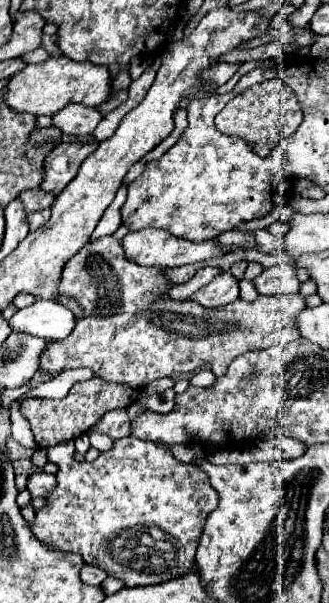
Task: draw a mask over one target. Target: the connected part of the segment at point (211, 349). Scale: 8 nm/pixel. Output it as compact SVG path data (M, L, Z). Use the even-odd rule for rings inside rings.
M114 237L90 239L84 249L80 249L68 265L64 265L60 277L60 297L76 297L80 301L80 309L84 309L84 317L76 317L76 329L66 337L66 341L50 341L44 353L40 355L40 373L42 375L58 375L68 369L88 367L94 375L109 382L124 383L132 389L142 389L150 382L184 371L194 371L200 365L208 363L216 377L220 377L230 361L246 351L268 349L272 345L286 345L300 337L294 315L302 311L304 297L298 295L258 295L256 301L234 301L224 307L206 309L196 305L192 299L176 301L168 295L168 289L174 283L168 279L164 267L144 267L136 265L124 255L120 241ZM110 361L124 361L118 365L106 365Z

